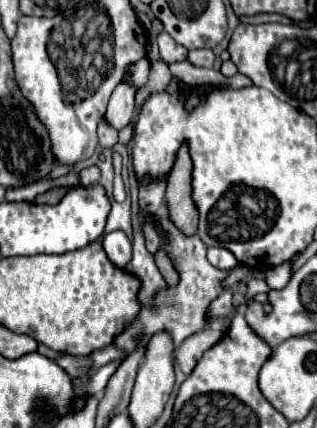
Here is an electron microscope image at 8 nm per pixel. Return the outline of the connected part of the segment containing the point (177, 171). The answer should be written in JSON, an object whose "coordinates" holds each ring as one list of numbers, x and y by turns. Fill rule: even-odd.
{"coordinates":[[185,142,185,144,181,144,181,148,177,152,177,160,171,170,169,186,167,186,167,194,165,194,169,218,185,234,195,234,197,222,199,222,197,204,193,202,191,174,193,174,193,162,189,156,189,144]]}

